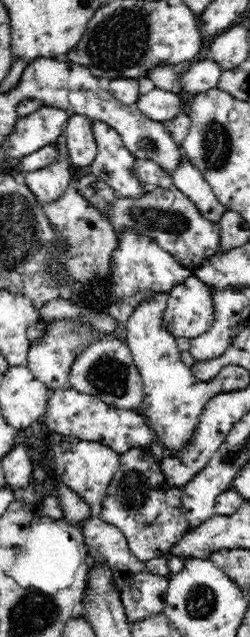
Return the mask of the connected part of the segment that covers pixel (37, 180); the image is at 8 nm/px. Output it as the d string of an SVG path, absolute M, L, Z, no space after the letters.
M66 135L56 137L52 146L55 147L56 154L58 154L56 160L45 166L45 168L26 172L24 182L29 185L35 198L45 206L49 202L59 200L65 194L73 174L73 165L69 161L66 145Z

